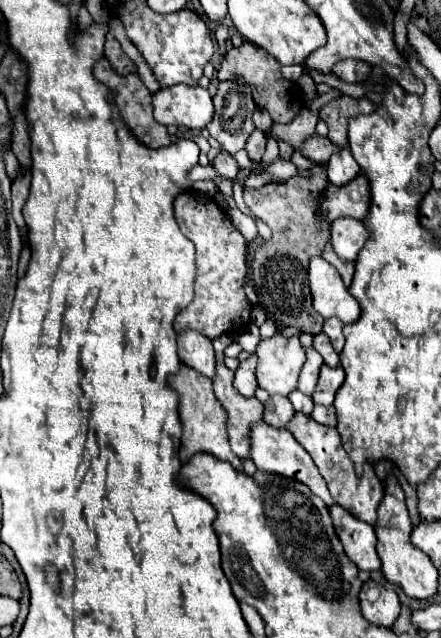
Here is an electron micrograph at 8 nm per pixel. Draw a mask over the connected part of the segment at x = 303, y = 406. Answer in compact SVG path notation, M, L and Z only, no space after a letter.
M296 389L289 394L288 399L292 403L296 412L302 412L306 415L310 415L312 413L314 402L310 396L307 396Z

